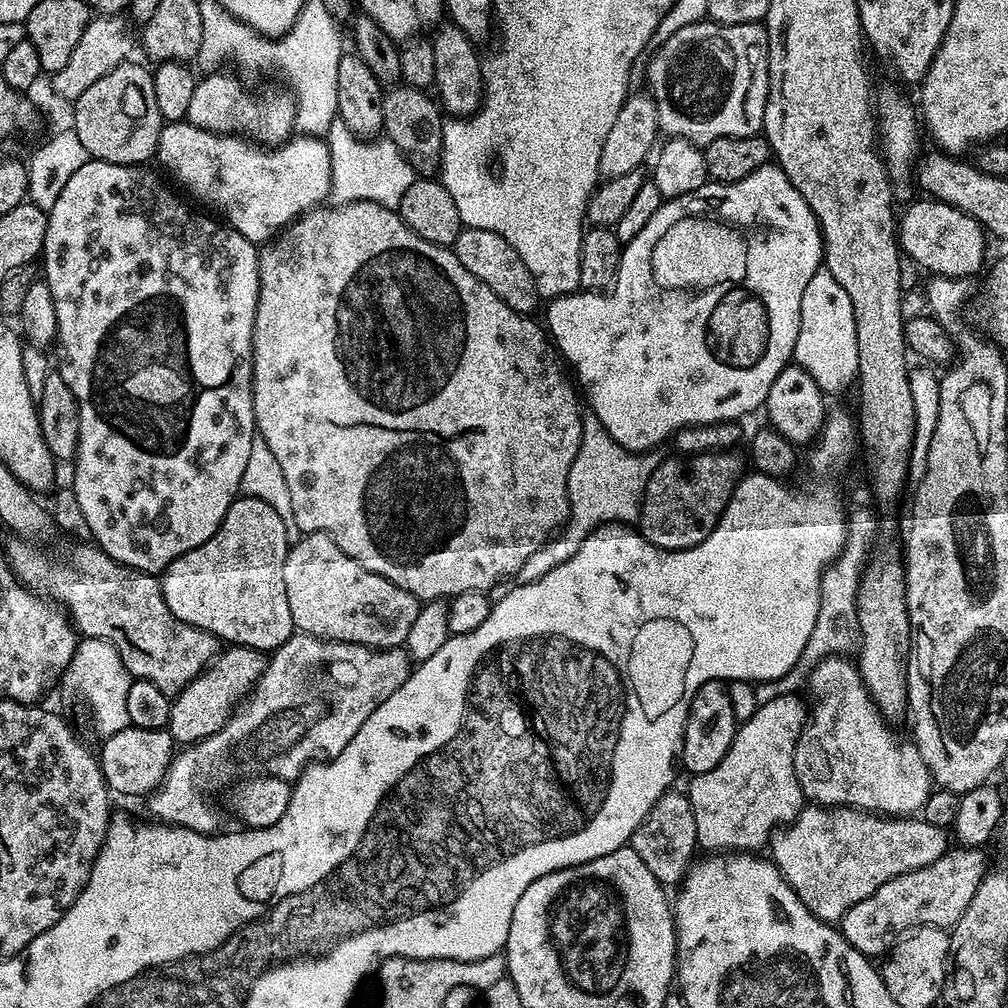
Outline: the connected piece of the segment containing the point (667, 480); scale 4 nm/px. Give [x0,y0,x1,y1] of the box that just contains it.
[640,450,741,552]

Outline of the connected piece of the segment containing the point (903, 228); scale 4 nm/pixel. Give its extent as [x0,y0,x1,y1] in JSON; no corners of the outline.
[898,198,985,277]

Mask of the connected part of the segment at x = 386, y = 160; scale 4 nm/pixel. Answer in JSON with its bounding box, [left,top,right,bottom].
[326,118,414,209]

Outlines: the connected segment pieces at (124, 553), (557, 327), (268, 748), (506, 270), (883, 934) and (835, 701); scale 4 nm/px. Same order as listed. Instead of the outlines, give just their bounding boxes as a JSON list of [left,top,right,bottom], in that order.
[[42,158,260,574],[546,166,824,454],[147,634,410,833],[454,228,542,314],[838,846,990,958],[794,655,934,818]]

